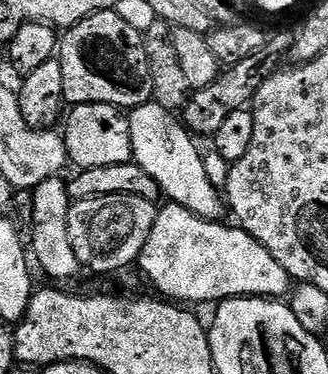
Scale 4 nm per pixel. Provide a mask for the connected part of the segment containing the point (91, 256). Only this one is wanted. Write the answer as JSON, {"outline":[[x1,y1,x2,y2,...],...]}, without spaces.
{"outline":[[110,195,109,197,93,197,92,199,76,199,69,209,69,245,73,245,73,253,77,253,80,268,100,271,107,275,110,271,119,271,136,262,155,224,156,204,145,197,136,195]]}

